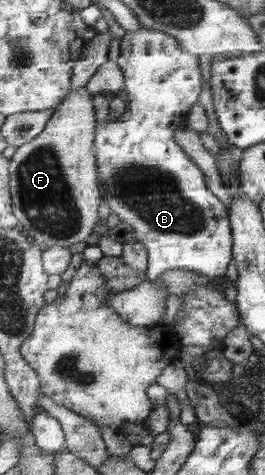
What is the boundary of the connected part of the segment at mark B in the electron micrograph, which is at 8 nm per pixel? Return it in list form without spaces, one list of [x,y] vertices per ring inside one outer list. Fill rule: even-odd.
[[[141,28],[133,32],[128,32],[121,39],[120,56],[116,60],[121,66],[123,74],[125,74],[125,92],[127,95],[127,109],[125,113],[119,117],[115,117],[112,113],[108,115],[108,121],[105,125],[97,126],[97,135],[95,135],[95,149],[97,155],[97,164],[99,166],[99,178],[103,182],[105,188],[105,202],[107,202],[113,214],[118,215],[118,220],[129,224],[134,229],[134,238],[141,240],[147,250],[149,250],[149,269],[147,279],[155,282],[161,276],[167,274],[168,270],[182,269],[183,271],[195,271],[203,273],[209,278],[215,278],[219,281],[226,280],[227,268],[234,259],[234,232],[231,226],[229,211],[225,208],[225,204],[217,199],[217,196],[207,188],[207,180],[203,170],[187,156],[187,152],[177,144],[175,140],[175,130],[179,130],[182,126],[187,126],[187,116],[191,112],[191,108],[197,104],[199,96],[203,94],[203,70],[201,70],[201,60],[199,56],[183,50],[179,41],[171,36],[170,33],[159,32],[158,29]]]

